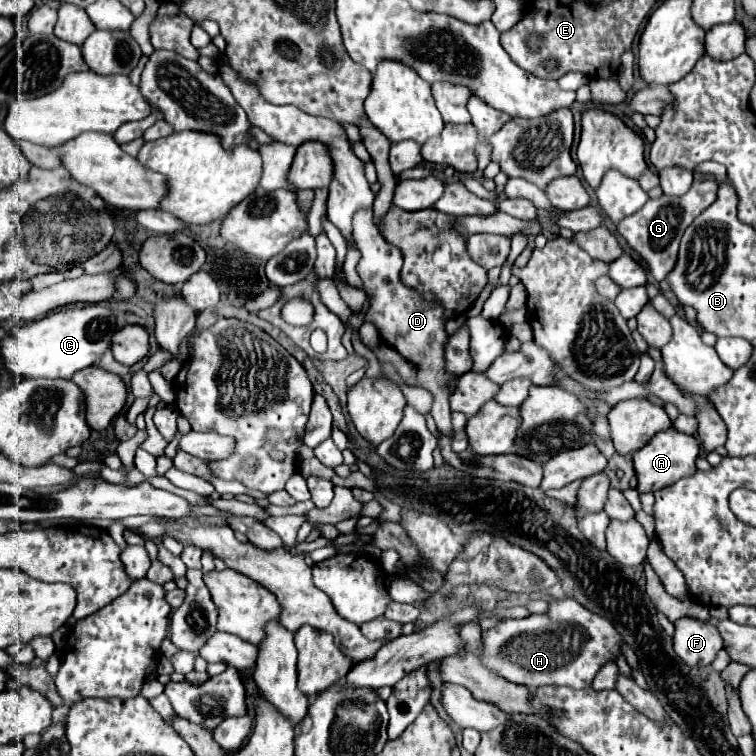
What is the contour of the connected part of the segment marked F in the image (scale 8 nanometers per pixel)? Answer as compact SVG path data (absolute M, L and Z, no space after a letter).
M681 618L675 622L673 648L687 666L709 666L723 648L723 638L709 622Z

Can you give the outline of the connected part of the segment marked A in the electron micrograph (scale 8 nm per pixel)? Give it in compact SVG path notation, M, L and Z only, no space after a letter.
M667 428L661 430L657 436L653 436L649 440L649 444L645 444L641 450L637 450L633 454L633 468L637 474L637 490L639 492L655 492L665 488L667 484L677 482L679 478L685 476L693 476L695 474L695 460L699 456L699 442L695 436L689 434L681 434L675 428Z

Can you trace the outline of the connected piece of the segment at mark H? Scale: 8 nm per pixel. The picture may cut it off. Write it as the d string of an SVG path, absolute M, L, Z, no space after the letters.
M575 600L551 602L547 614L507 620L481 632L481 664L505 680L529 688L539 686L589 686L601 664L619 652L621 636L605 618L591 614Z

